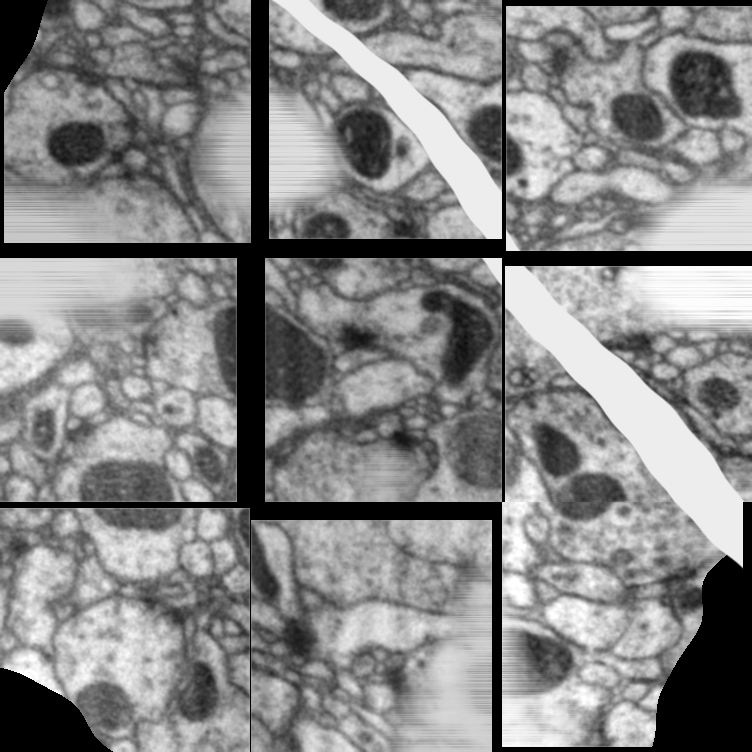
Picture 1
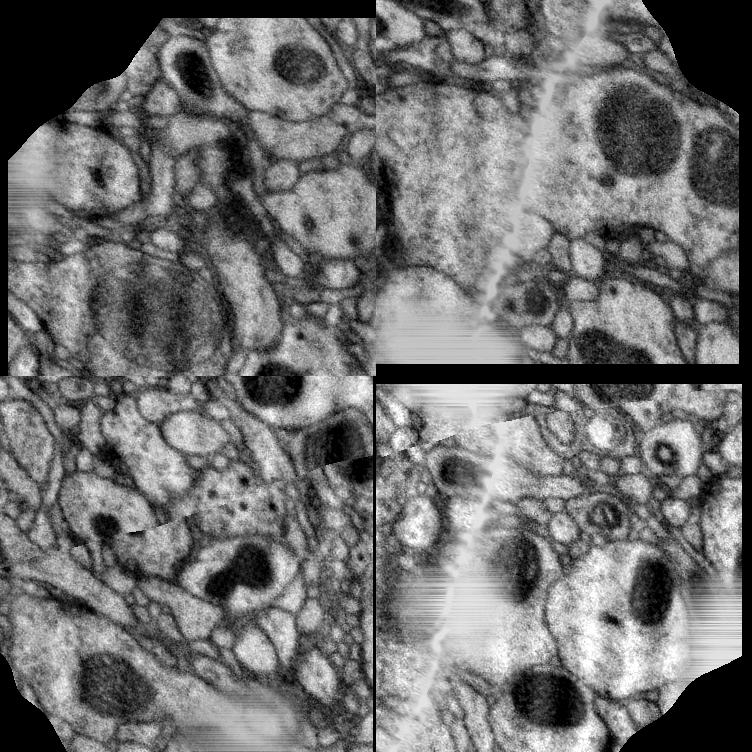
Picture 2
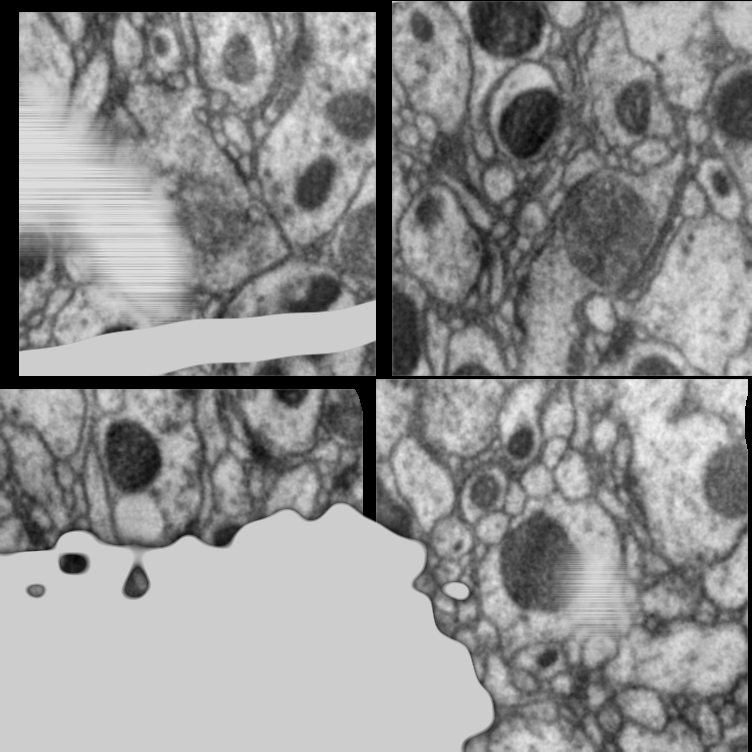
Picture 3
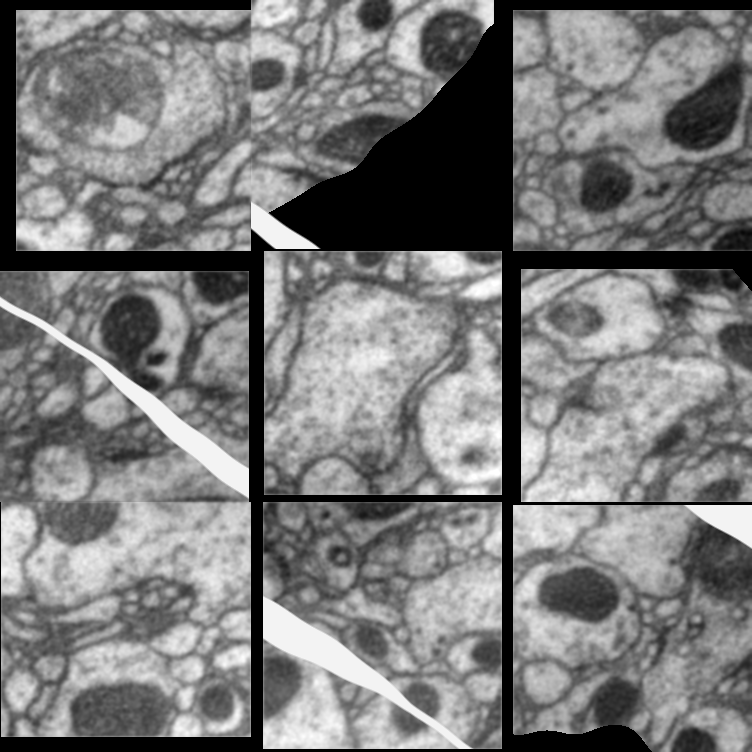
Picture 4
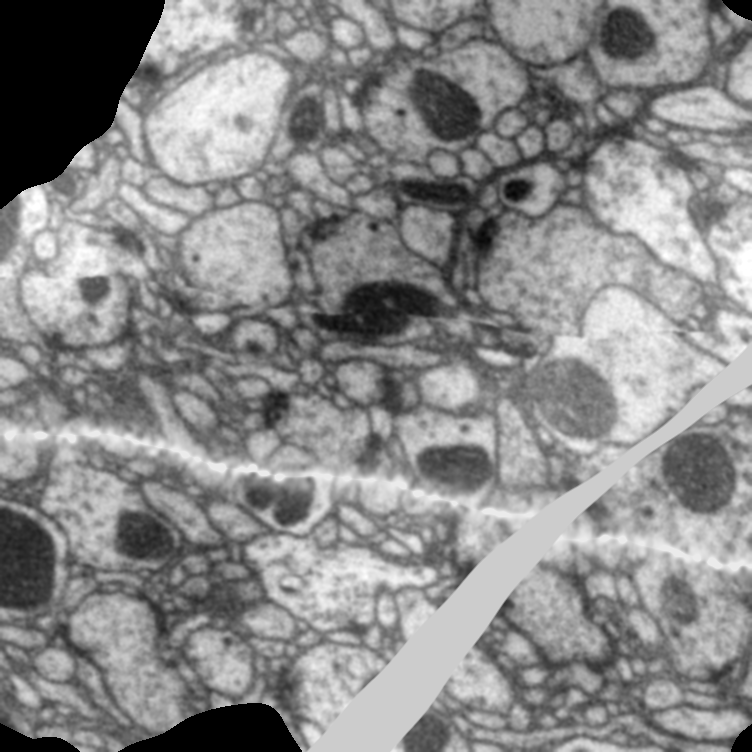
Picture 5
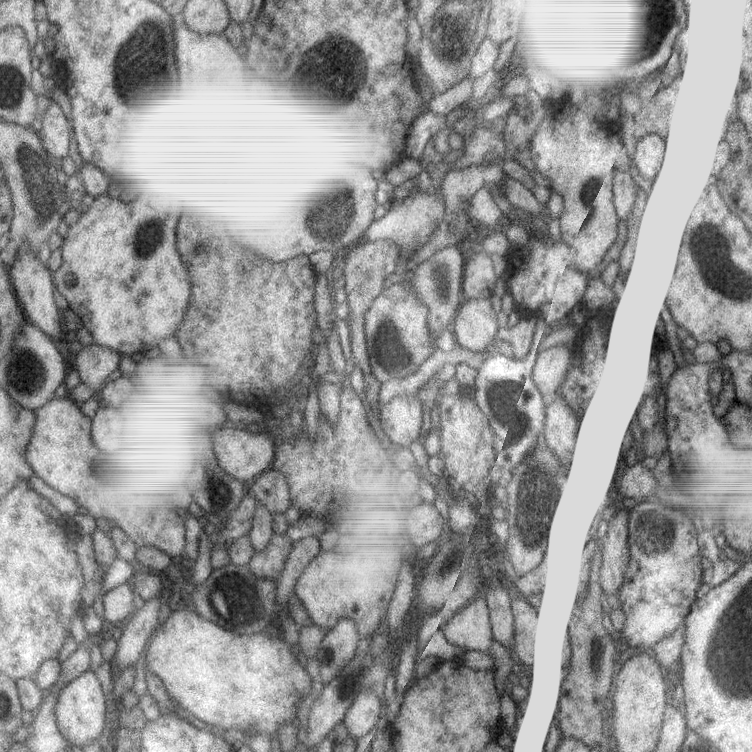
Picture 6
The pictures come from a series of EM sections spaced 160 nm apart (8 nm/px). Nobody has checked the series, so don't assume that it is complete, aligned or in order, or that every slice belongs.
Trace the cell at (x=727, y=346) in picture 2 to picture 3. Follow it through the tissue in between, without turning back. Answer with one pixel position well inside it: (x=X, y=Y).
(x=600, y=647)

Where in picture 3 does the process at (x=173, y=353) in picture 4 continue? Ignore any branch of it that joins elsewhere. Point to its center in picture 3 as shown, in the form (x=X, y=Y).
(x=525, y=112)

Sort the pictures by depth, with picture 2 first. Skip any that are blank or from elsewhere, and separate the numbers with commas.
2, 4, 3, 1, 5, 6

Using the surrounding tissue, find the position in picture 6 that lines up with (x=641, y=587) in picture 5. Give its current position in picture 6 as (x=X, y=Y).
(x=456, y=64)

